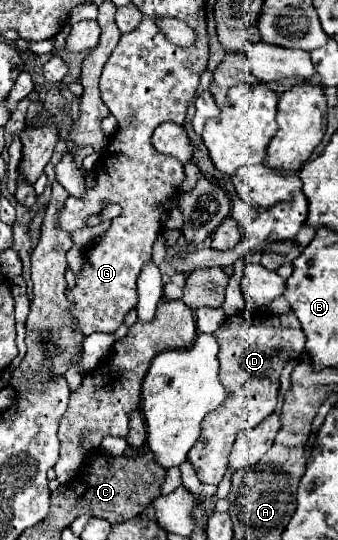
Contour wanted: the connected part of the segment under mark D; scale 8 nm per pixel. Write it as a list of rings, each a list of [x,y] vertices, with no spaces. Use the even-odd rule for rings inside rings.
[[[243,310],[225,318],[225,322],[213,334],[221,342],[219,380],[227,390],[227,400],[223,406],[205,416],[201,436],[187,454],[187,460],[195,466],[205,484],[219,484],[225,476],[229,450],[237,432],[253,428],[273,414],[279,392],[279,376],[283,368],[299,356],[297,352],[281,348],[281,344],[305,344],[305,334],[293,312],[265,316],[265,312],[251,314],[251,310]]]

